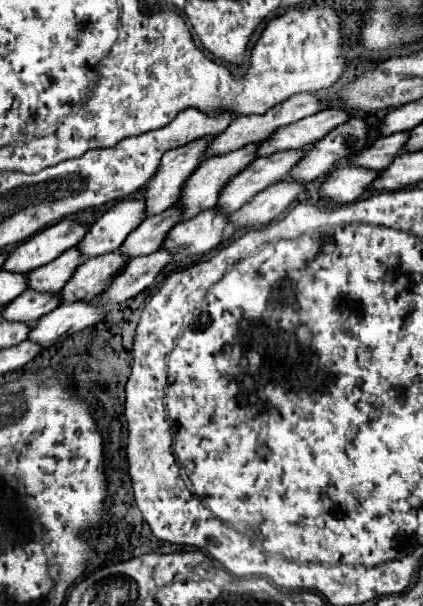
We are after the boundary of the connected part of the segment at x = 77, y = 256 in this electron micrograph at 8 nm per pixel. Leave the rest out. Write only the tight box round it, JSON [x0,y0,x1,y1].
[28,248,84,292]

